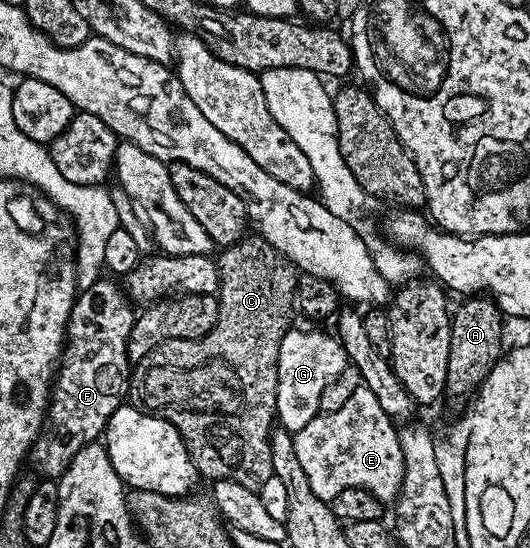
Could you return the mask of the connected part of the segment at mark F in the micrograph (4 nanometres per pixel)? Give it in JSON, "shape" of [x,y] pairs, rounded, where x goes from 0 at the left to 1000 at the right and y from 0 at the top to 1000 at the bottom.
{"shape":[[[200,509],[181,513],[166,529],[143,540],[126,584],[123,635],[100,690],[81,785],[58,812],[55,828],[55,849],[68,856],[64,861],[75,872],[109,874],[130,852],[138,830],[153,823],[153,816],[181,810],[196,796],[202,766],[226,739],[234,737],[236,719],[243,710],[240,628],[258,577],[257,566],[251,568],[247,562],[251,562],[249,551],[234,540],[226,522],[223,527],[213,515]]]}

